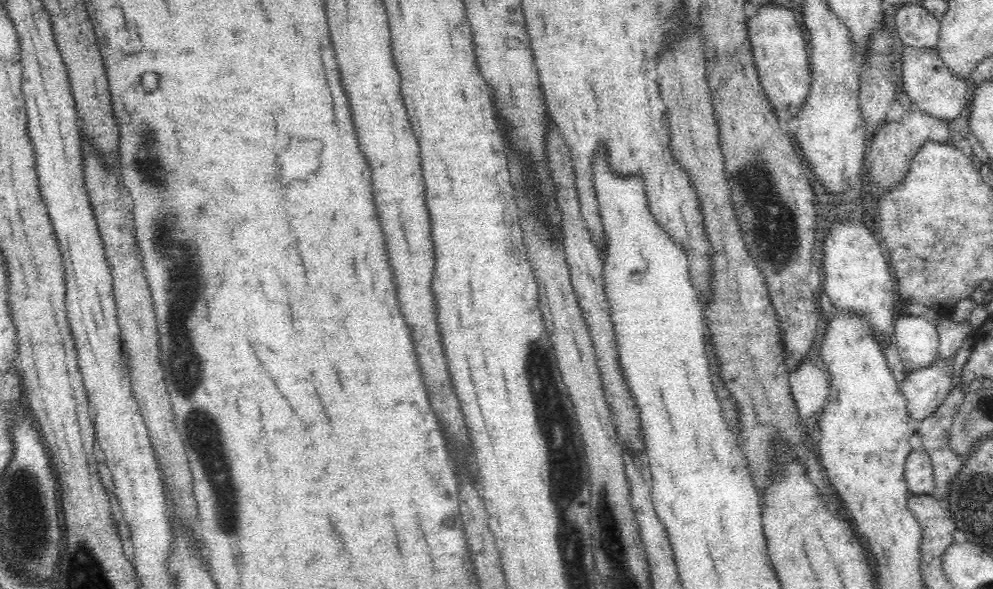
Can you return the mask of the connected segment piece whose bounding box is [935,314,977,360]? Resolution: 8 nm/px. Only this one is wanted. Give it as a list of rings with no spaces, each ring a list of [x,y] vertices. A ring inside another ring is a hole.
[[[942,314],[935,324],[939,340],[939,357],[954,358],[962,342],[969,336],[974,336],[977,327],[969,321],[956,322],[950,316]]]

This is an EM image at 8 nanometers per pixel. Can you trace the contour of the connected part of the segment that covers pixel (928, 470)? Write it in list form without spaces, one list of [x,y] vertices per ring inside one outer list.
[[[923,449],[911,450],[905,460],[904,478],[909,494],[932,495],[934,469],[929,454]]]

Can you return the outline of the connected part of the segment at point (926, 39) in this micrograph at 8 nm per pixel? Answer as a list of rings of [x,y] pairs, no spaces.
[[[918,3],[901,4],[895,12],[895,29],[904,46],[934,48],[939,39],[940,21]]]

